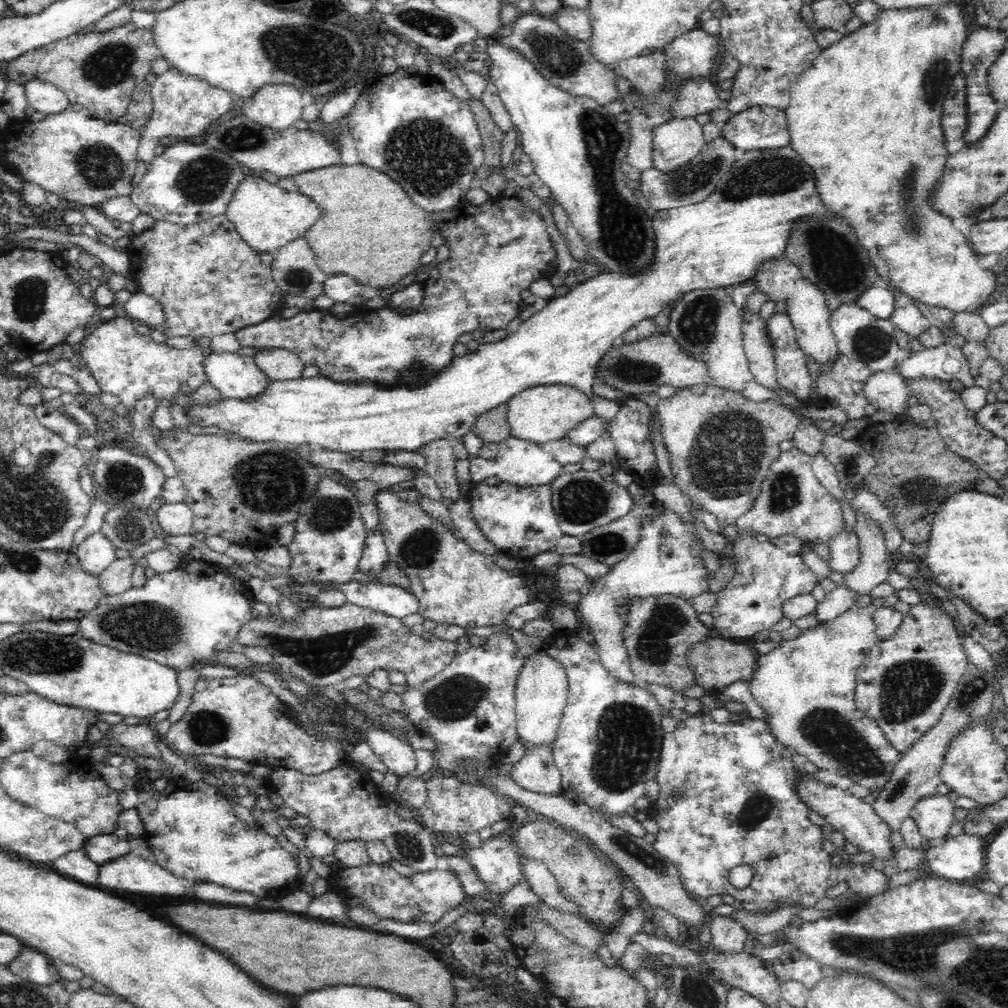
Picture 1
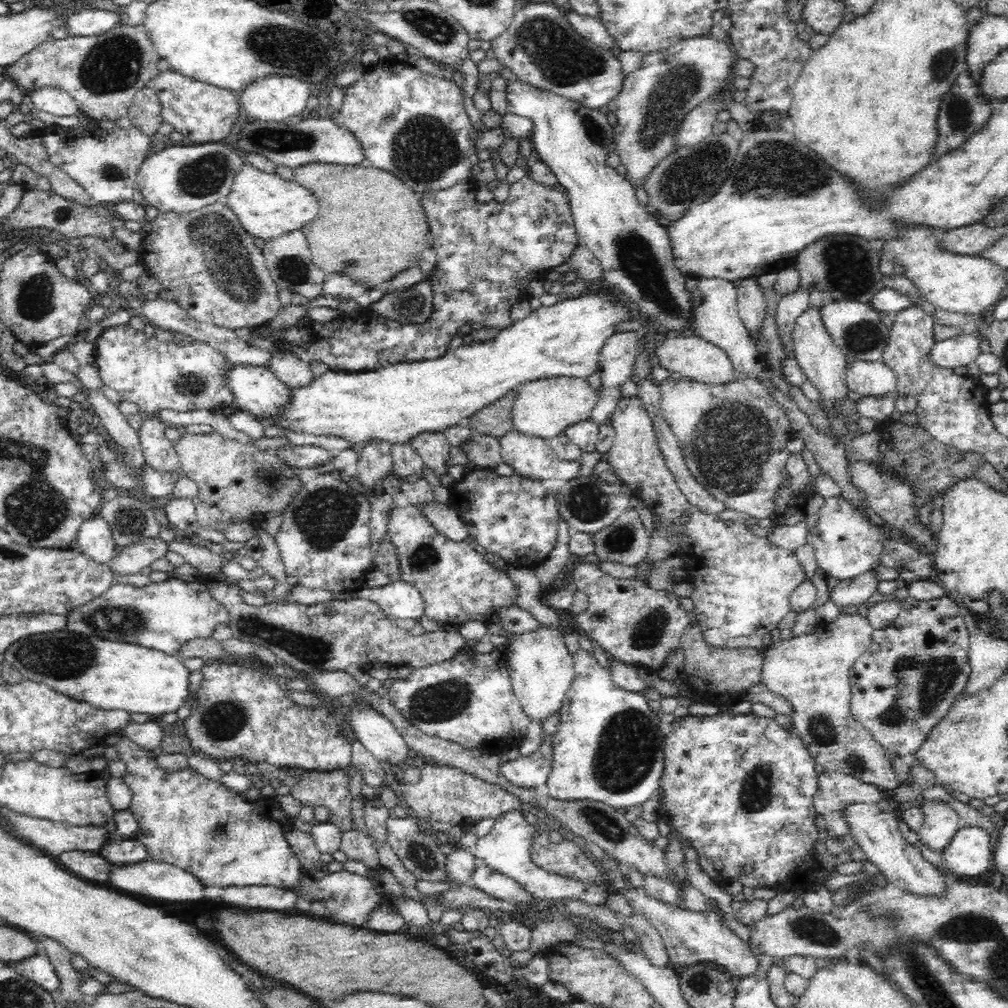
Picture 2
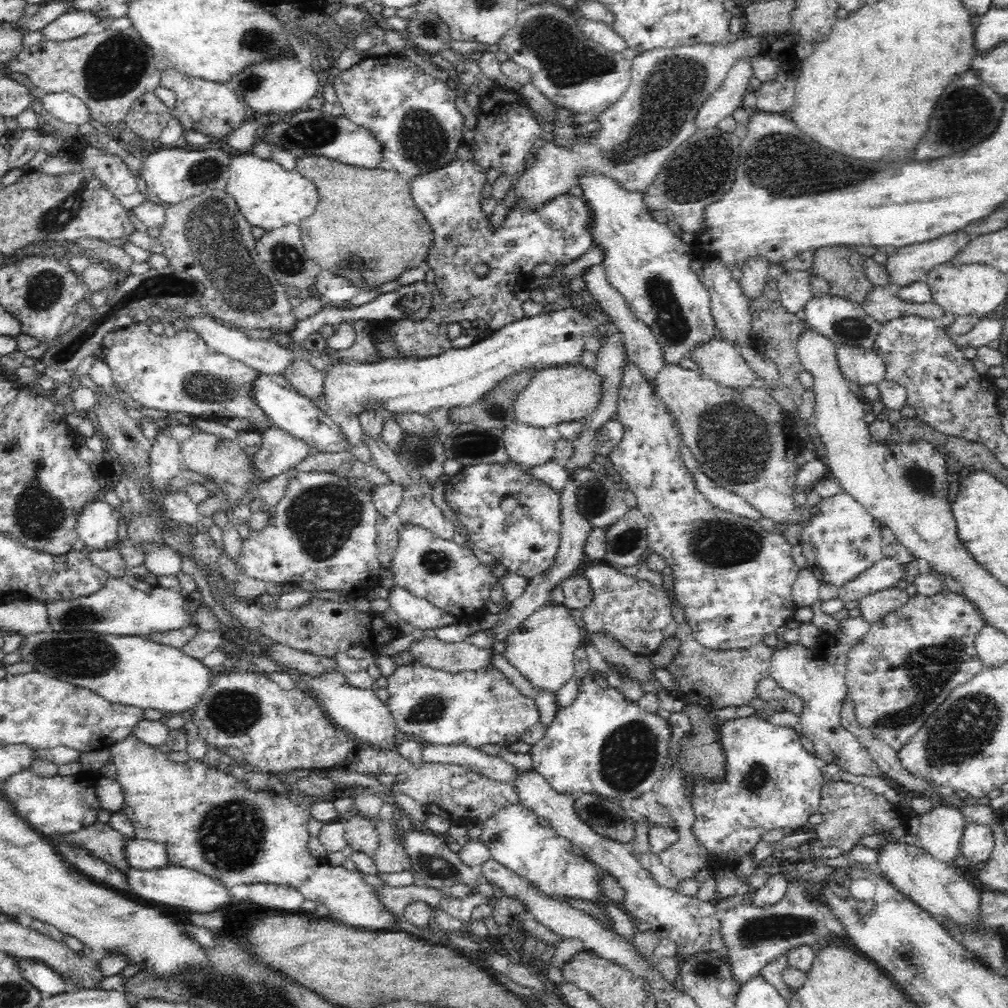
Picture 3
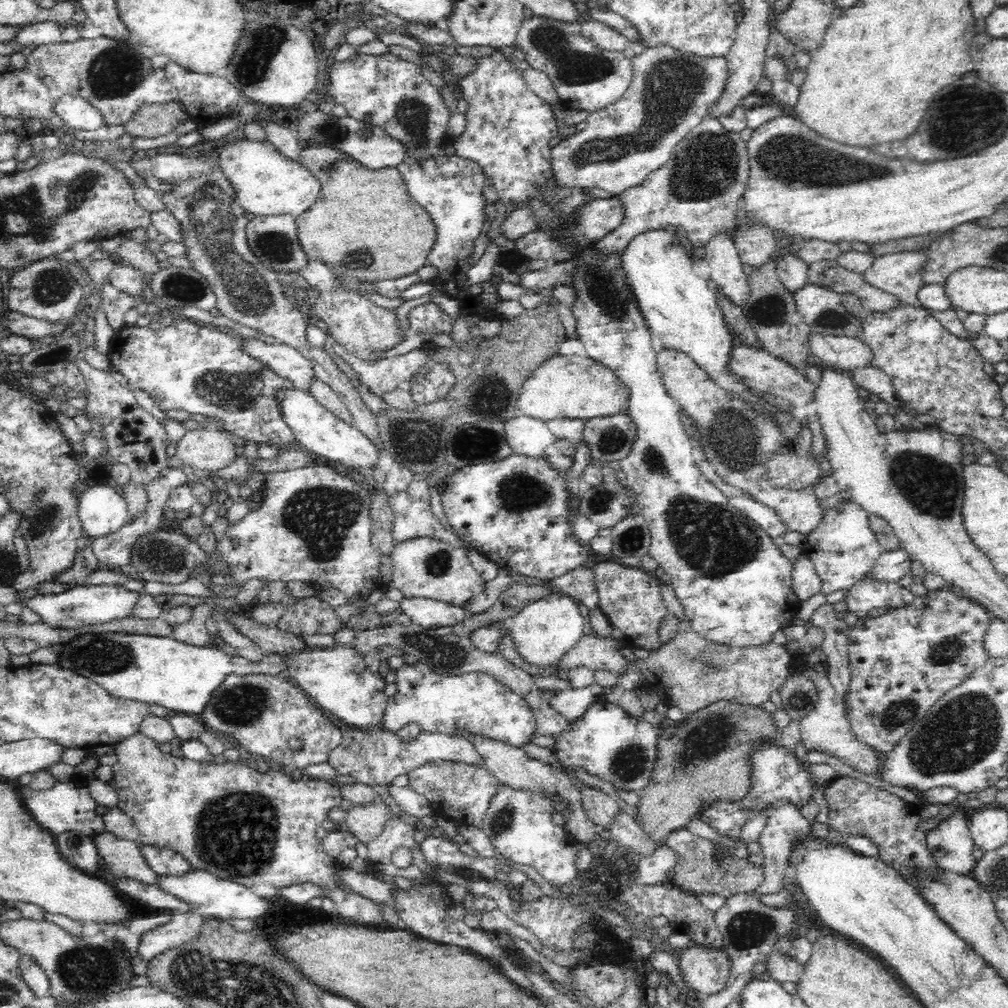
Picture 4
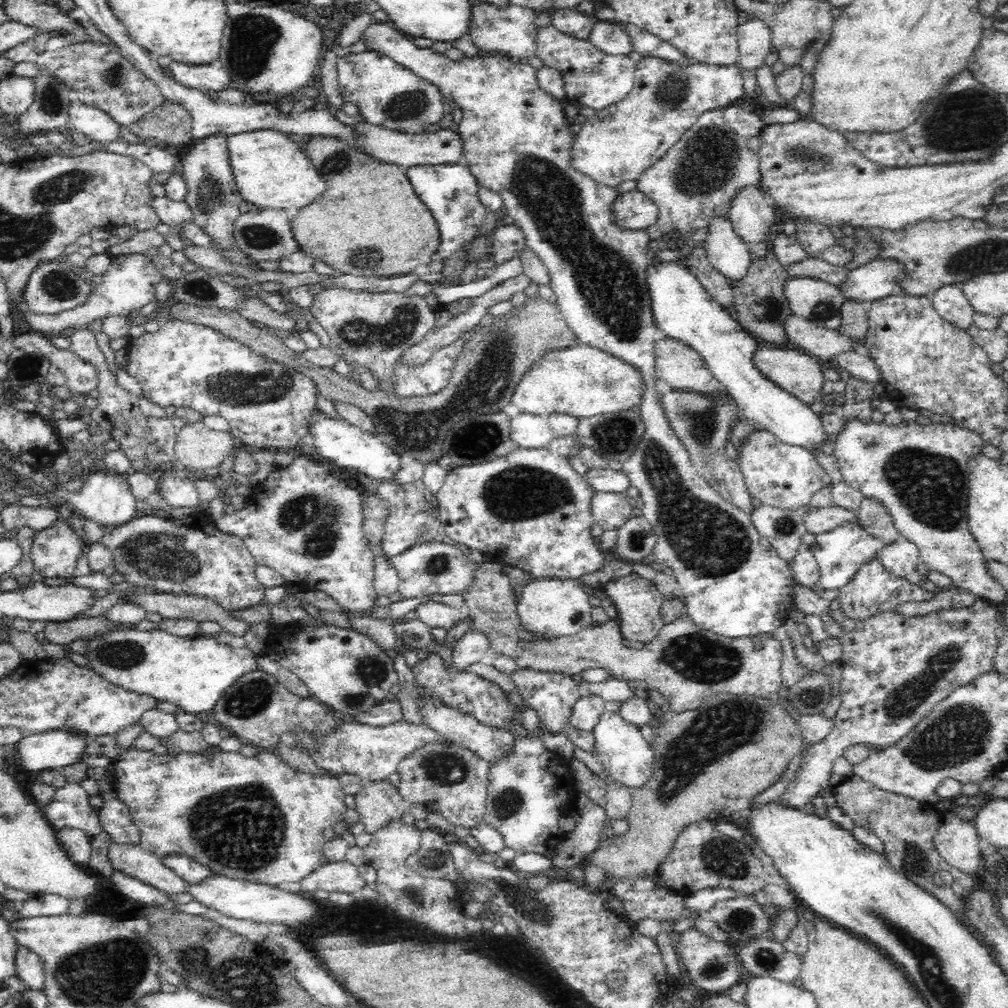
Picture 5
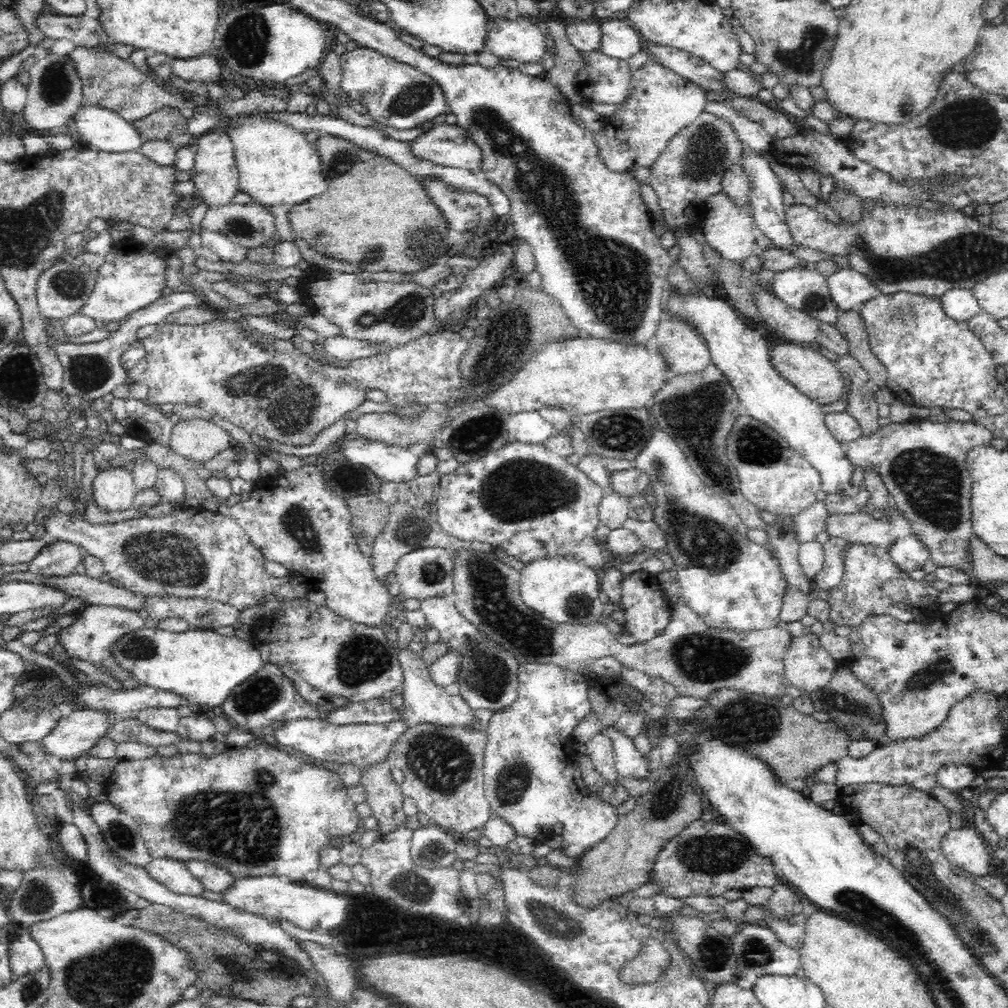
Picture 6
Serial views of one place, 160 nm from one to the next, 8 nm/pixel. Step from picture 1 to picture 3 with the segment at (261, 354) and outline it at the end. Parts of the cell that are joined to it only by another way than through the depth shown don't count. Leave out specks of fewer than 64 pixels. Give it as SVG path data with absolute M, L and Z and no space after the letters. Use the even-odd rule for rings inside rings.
M300 358L284 374L288 382L310 400L322 400L326 396L324 376L322 371L318 371L312 364Z

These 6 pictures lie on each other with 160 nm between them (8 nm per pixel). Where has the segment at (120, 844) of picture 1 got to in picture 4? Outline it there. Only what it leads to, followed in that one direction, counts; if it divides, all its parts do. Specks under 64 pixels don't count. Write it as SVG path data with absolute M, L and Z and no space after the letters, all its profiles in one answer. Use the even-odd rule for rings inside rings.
M141 845L140 849L146 861L160 876L186 876L190 870L195 870L184 856L170 848L152 848Z

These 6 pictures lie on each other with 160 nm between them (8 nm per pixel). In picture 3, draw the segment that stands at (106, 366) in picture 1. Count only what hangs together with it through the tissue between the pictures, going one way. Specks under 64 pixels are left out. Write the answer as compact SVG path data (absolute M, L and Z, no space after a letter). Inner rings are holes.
M133 322L126 328L111 331L99 342L102 360L111 370L112 380L144 407L184 413L193 418L247 420L251 432L264 434L276 428L254 397L254 382L261 372L226 353L218 353L194 330L177 326L174 336L152 334L150 325Z

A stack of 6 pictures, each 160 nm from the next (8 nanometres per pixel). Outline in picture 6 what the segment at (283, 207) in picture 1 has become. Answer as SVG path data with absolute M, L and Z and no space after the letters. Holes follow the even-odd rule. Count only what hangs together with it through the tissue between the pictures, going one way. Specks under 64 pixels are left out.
M254 114L248 118L242 118L240 122L227 128L226 132L234 145L236 168L239 172L239 190L252 196L255 203L264 206L281 204L289 207L319 196L327 190L327 178L324 178L325 169L323 160L320 158L320 151L314 142L306 138L306 133L298 128L278 118L273 118L271 114Z

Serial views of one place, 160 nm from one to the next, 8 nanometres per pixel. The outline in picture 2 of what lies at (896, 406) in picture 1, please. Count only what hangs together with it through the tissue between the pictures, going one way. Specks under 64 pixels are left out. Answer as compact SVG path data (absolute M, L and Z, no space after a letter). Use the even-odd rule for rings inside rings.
M854 359L845 366L847 385L862 397L878 396L897 389L894 371L882 361Z

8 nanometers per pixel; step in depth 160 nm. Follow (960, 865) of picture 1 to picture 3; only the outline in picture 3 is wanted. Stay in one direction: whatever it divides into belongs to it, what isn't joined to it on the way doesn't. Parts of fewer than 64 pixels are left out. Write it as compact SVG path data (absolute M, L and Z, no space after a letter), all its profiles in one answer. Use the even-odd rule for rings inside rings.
M968 822L962 836L960 851L970 865L986 862L994 848L996 829L992 823Z

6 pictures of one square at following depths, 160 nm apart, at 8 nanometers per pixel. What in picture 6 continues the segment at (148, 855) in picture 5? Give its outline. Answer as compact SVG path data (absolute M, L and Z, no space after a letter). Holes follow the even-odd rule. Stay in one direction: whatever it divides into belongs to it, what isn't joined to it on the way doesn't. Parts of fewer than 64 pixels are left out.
M152 858L146 870L152 878L162 883L174 894L199 897L206 890L206 887L192 874L184 861Z

